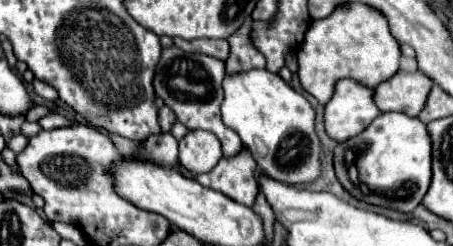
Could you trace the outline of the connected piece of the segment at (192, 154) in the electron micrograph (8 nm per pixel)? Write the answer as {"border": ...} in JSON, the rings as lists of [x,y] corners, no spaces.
{"border":[[[190,130],[180,140],[180,162],[192,174],[210,172],[222,158],[220,140],[206,130]]]}

